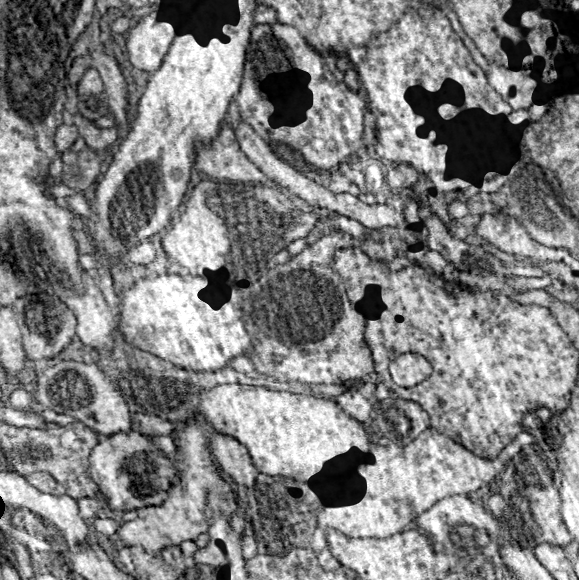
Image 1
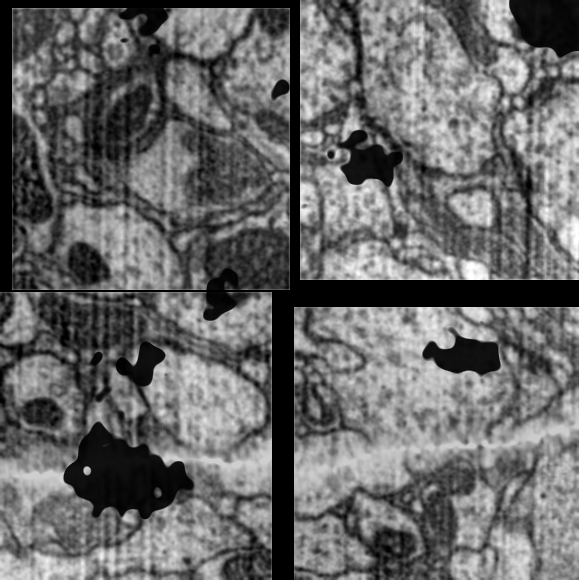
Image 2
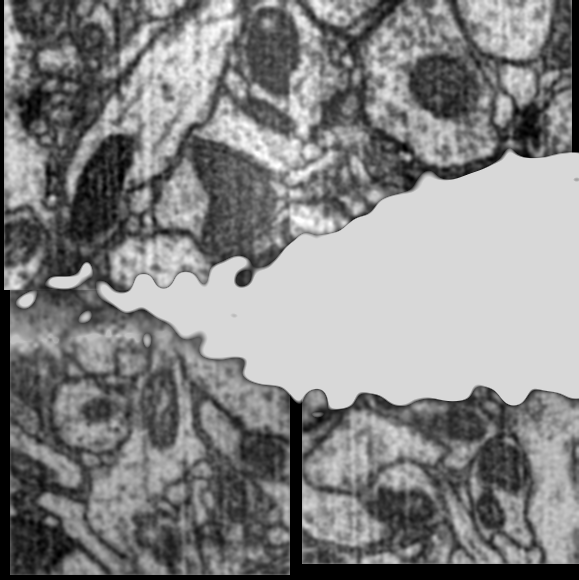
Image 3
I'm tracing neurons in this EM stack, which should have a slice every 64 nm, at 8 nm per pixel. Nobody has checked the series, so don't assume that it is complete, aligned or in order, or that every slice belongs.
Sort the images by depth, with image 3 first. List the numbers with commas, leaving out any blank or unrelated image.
3, 1, 2

